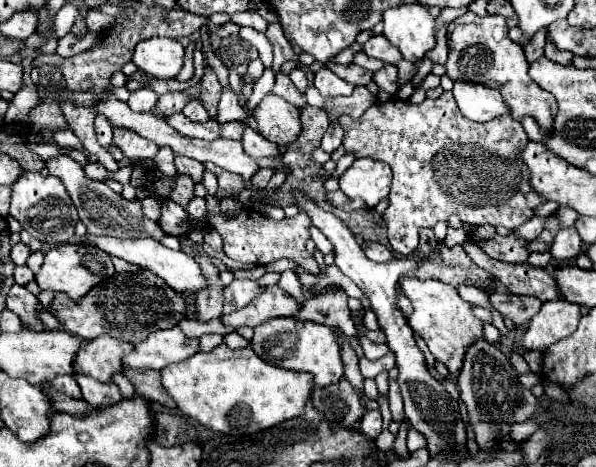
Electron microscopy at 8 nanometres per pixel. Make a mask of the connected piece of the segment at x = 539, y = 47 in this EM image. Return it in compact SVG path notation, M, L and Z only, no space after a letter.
M541 29L541 31L537 31L537 33L533 35L533 39L523 47L527 61L533 63L533 61L541 59L541 57L543 57L543 47L545 47L545 31Z

